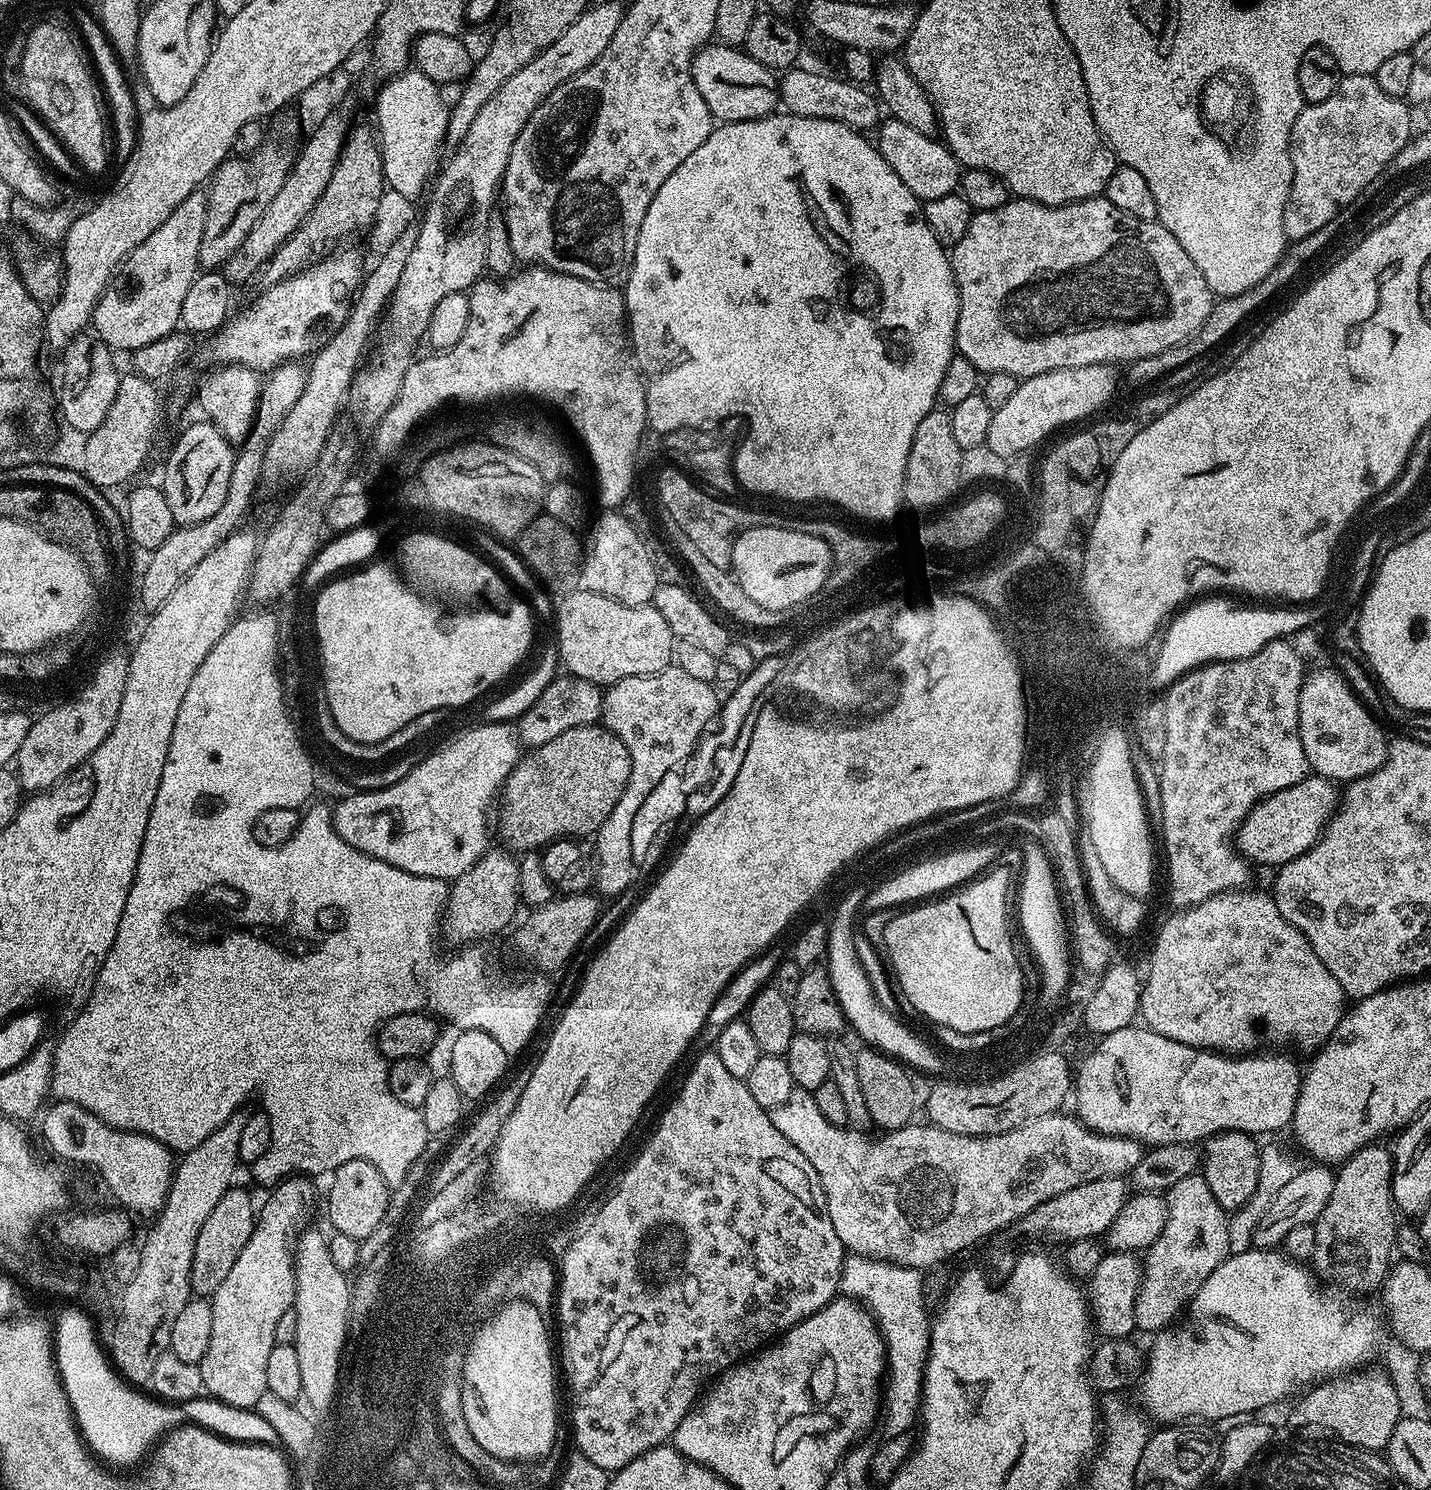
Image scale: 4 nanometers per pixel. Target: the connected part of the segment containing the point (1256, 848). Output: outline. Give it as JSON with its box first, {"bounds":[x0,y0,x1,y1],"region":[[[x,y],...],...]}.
{"bounds":[1236,774,1337,870],"region":[[[1309,774],[1302,782],[1259,800],[1236,829],[1236,851],[1253,865],[1265,864],[1269,870],[1275,870],[1280,865],[1306,854],[1310,846],[1320,841],[1328,821],[1337,810],[1336,788],[1337,785],[1325,776]]]}

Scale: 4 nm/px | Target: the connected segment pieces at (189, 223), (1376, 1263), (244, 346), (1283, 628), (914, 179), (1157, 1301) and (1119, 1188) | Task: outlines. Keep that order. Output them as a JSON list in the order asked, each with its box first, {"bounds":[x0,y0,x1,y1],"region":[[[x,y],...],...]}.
[{"bounds":[90,190,207,349],"region":[[[200,190],[192,192],[142,246],[124,257],[92,311],[90,321],[91,327],[96,327],[95,335],[110,349],[146,346],[146,342],[158,342],[158,338],[181,327],[182,302],[200,268],[198,250],[202,246],[207,209],[207,195]]]},{"bounds":[1310,1143,1396,1292],"region":[[[1383,1143],[1367,1144],[1362,1150],[1358,1150],[1343,1164],[1339,1165],[1334,1182],[1334,1194],[1330,1194],[1330,1202],[1326,1202],[1326,1210],[1317,1218],[1316,1233],[1314,1234],[1314,1254],[1310,1264],[1317,1273],[1332,1272],[1336,1268],[1336,1260],[1332,1256],[1340,1256],[1340,1265],[1336,1272],[1344,1276],[1348,1268],[1352,1268],[1352,1284],[1361,1288],[1364,1292],[1370,1292],[1374,1288],[1379,1289],[1388,1274],[1390,1261],[1393,1259],[1392,1247],[1396,1244],[1396,1216],[1392,1198],[1392,1172],[1393,1153],[1383,1148]]]},{"bounds":[208,250,366,373],"region":[[[332,250],[327,253],[323,258],[316,261],[316,263],[311,264],[308,268],[302,269],[300,272],[295,272],[292,276],[287,276],[285,280],[279,280],[276,284],[267,285],[263,290],[264,293],[253,302],[249,308],[244,308],[240,313],[237,311],[235,314],[229,315],[228,321],[223,324],[223,326],[215,332],[211,337],[212,340],[208,344],[208,356],[213,361],[211,362],[216,366],[223,366],[225,364],[241,364],[247,368],[252,368],[255,372],[263,373],[265,370],[271,370],[276,367],[277,364],[283,364],[285,362],[296,362],[301,358],[300,356],[307,357],[309,354],[316,352],[320,348],[322,341],[325,339],[326,332],[324,334],[324,323],[329,320],[332,326],[339,326],[347,318],[350,301],[356,296],[357,292],[360,291],[362,281],[366,275],[365,265],[360,265],[360,256],[356,252],[340,252],[344,250]]]},{"bounds":[1150,599,1317,690],"region":[[[1197,599],[1189,603],[1167,625],[1166,642],[1162,645],[1162,651],[1159,652],[1158,660],[1150,675],[1150,681],[1154,687],[1161,690],[1167,689],[1192,669],[1203,668],[1206,664],[1215,664],[1217,660],[1250,658],[1250,654],[1258,654],[1258,650],[1262,650],[1262,646],[1266,646],[1270,641],[1291,637],[1293,632],[1317,623],[1317,613],[1308,606],[1303,606],[1304,608],[1298,608],[1302,606],[1239,608],[1228,600],[1231,599]]]},{"bounds":[874,119,962,202],"region":[[[885,119],[875,133],[874,143],[880,149],[882,158],[890,162],[890,170],[906,182],[910,194],[917,196],[921,202],[934,198],[946,198],[946,194],[957,191],[960,187],[962,165],[948,145],[936,136],[922,134],[922,130],[914,130],[914,126],[906,126],[906,122]]]},{"bounds":[1134,1175,1230,1334],"region":[[[1203,1175],[1175,1183],[1166,1194],[1166,1203],[1166,1226],[1142,1256],[1140,1289],[1134,1302],[1134,1322],[1141,1333],[1155,1334],[1169,1327],[1192,1303],[1202,1282],[1230,1255],[1229,1213],[1211,1194]]]},{"bounds":[1014,1176,1129,1246],"region":[[[1107,1176],[1094,1182],[1082,1182],[1082,1186],[1074,1186],[1074,1190],[1062,1190],[1062,1194],[1054,1194],[1054,1198],[1034,1206],[1032,1212],[1027,1212],[1022,1219],[1016,1221],[1014,1231],[1028,1240],[1053,1240],[1059,1246],[1067,1245],[1073,1240],[1100,1238],[1107,1233],[1129,1195],[1129,1181],[1122,1176]]]}]

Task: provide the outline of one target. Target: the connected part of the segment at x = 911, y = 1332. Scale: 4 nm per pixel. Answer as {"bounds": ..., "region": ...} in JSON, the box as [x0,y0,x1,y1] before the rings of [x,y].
{"bounds":[840,1255,930,1430],"region":[[[845,1255],[840,1292],[864,1305],[876,1320],[886,1353],[886,1383],[882,1388],[882,1424],[890,1430],[908,1430],[917,1423],[922,1399],[924,1363],[928,1361],[930,1312],[924,1306],[921,1269],[875,1260],[869,1256]]]}

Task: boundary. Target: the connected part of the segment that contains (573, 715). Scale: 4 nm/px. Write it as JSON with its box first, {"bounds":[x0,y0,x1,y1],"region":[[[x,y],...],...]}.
{"bounds":[518,674,604,749],"region":[[[571,674],[557,675],[555,680],[542,690],[538,702],[530,706],[518,717],[518,735],[521,745],[529,749],[550,742],[550,738],[558,738],[558,734],[566,734],[574,726],[590,726],[600,720],[600,711],[604,705],[604,692],[601,685],[590,682],[586,678],[578,678]]]}

